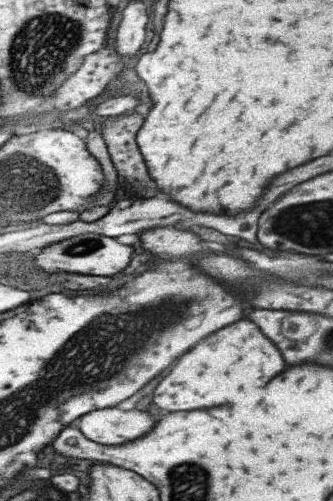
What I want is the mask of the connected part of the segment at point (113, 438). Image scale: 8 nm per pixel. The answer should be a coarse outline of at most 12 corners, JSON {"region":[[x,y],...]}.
{"region":[[102,408],[72,422],[102,446],[122,446],[152,430],[142,410]]}

